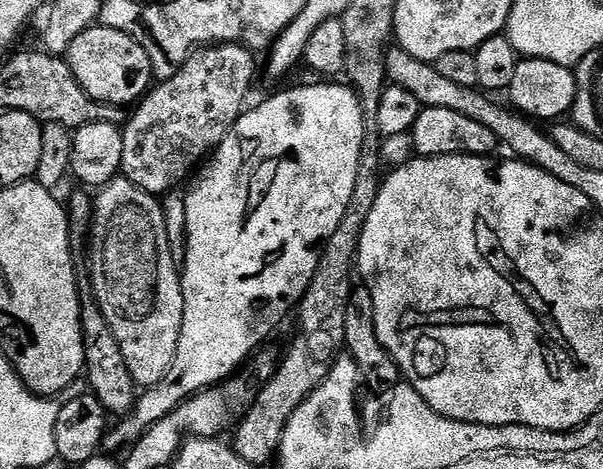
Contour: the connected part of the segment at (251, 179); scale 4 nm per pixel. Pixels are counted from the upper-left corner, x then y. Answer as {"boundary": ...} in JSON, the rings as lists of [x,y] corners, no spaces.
{"boundary":[[[338,81],[314,82],[318,83],[312,84],[311,87],[294,87],[291,91],[282,91],[279,95],[274,95],[271,99],[264,100],[259,107],[252,108],[253,106],[251,106],[235,121],[234,126],[224,137],[222,144],[214,148],[205,166],[193,176],[193,179],[195,178],[194,184],[192,184],[192,179],[189,184],[189,187],[191,186],[190,192],[185,192],[184,195],[187,234],[186,262],[180,271],[182,292],[184,293],[184,321],[182,322],[180,341],[176,345],[176,357],[172,361],[168,373],[164,373],[162,380],[156,385],[145,388],[137,396],[134,410],[121,416],[115,422],[118,423],[115,427],[113,424],[112,430],[104,439],[104,447],[107,452],[116,450],[121,443],[127,442],[126,444],[129,444],[131,441],[141,438],[146,430],[156,425],[164,416],[172,413],[179,403],[183,403],[191,395],[197,395],[199,391],[221,384],[234,372],[237,372],[234,370],[246,358],[247,362],[265,344],[262,342],[277,329],[278,322],[289,311],[291,314],[292,309],[298,307],[302,300],[302,295],[308,289],[309,283],[313,281],[320,254],[318,246],[325,244],[326,239],[332,237],[332,233],[336,233],[336,225],[340,225],[341,219],[344,218],[344,209],[348,209],[348,201],[352,201],[352,189],[356,189],[356,169],[360,165],[360,149],[364,145],[364,137],[366,136],[366,118],[362,112],[362,102],[358,100],[353,87],[349,85],[341,87]]]}

